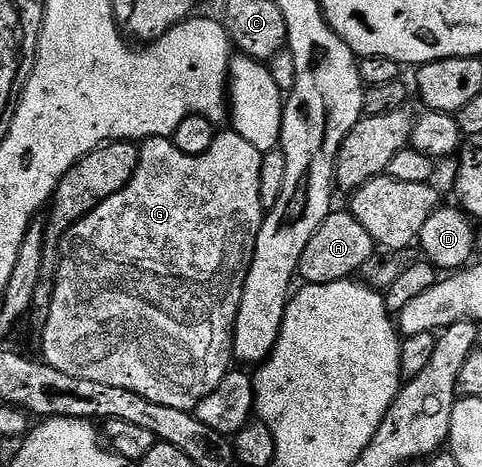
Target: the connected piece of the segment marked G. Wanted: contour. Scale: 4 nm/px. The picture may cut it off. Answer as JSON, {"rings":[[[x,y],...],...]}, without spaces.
{"rings":[[[233,131],[219,132],[212,147],[204,155],[184,155],[168,137],[147,137],[138,150],[140,163],[136,175],[116,195],[104,199],[86,217],[78,220],[64,235],[58,249],[58,278],[52,295],[52,311],[42,332],[42,353],[47,365],[64,371],[64,375],[76,375],[76,379],[92,379],[92,383],[108,383],[108,387],[124,387],[124,391],[136,391],[160,407],[176,407],[187,411],[197,410],[198,404],[231,372],[230,361],[234,355],[234,324],[240,311],[240,299],[244,295],[244,283],[256,255],[256,239],[262,230],[264,208],[261,203],[261,163],[263,153],[256,151],[248,139],[240,139]]]}

